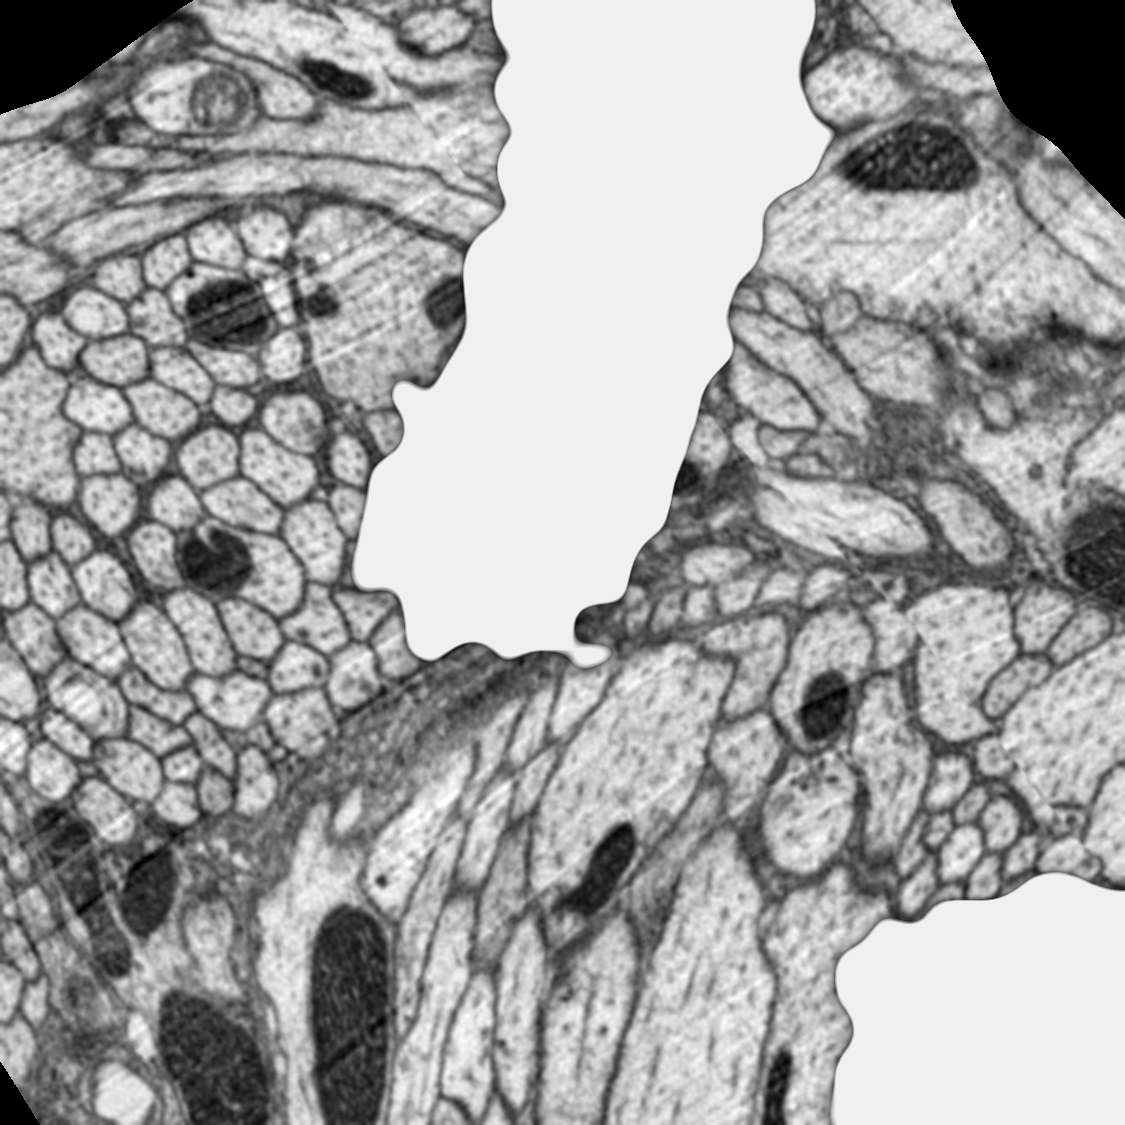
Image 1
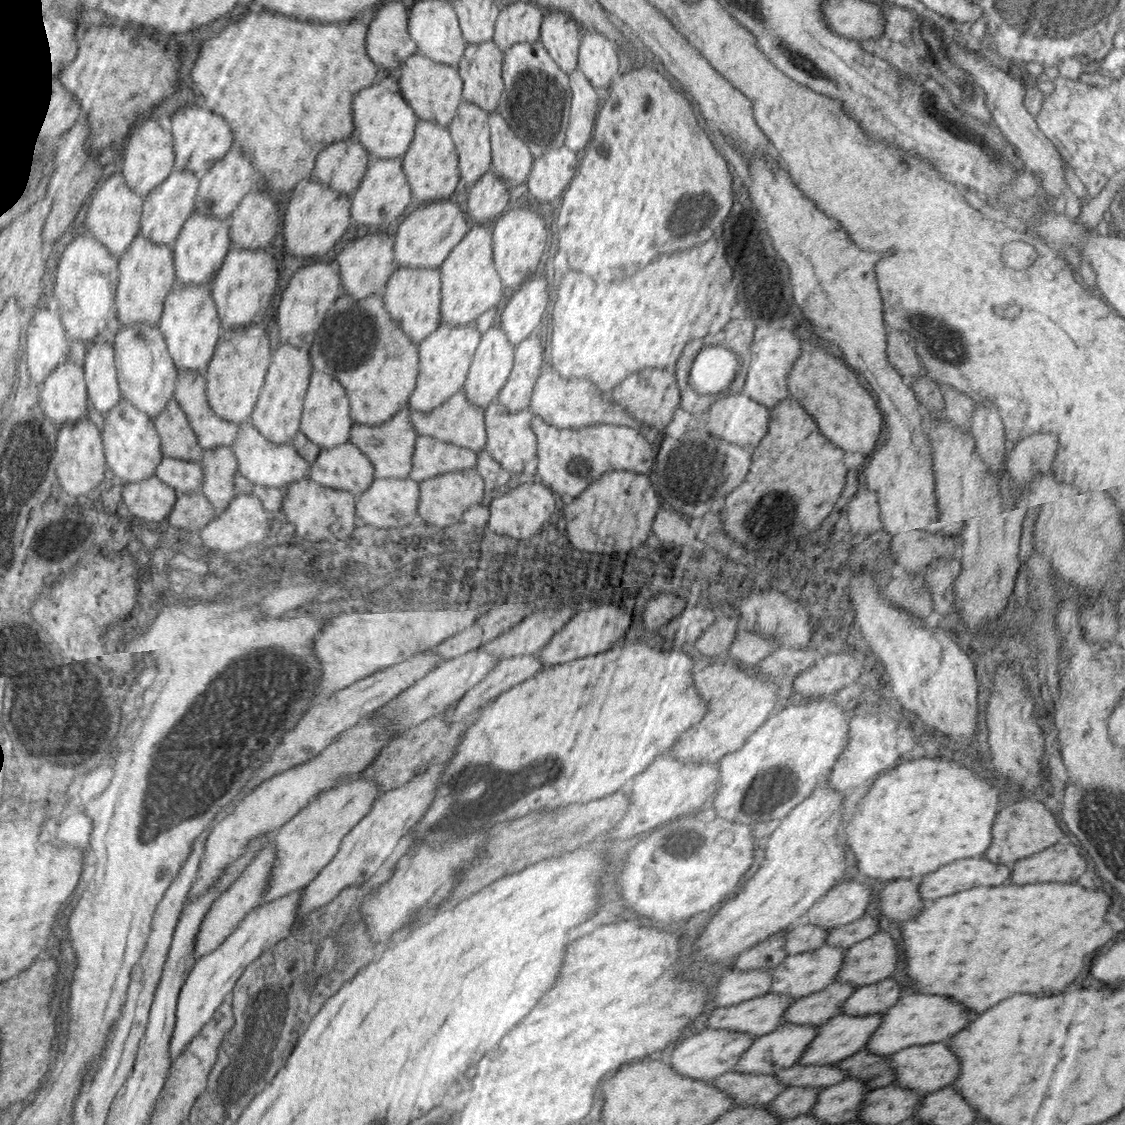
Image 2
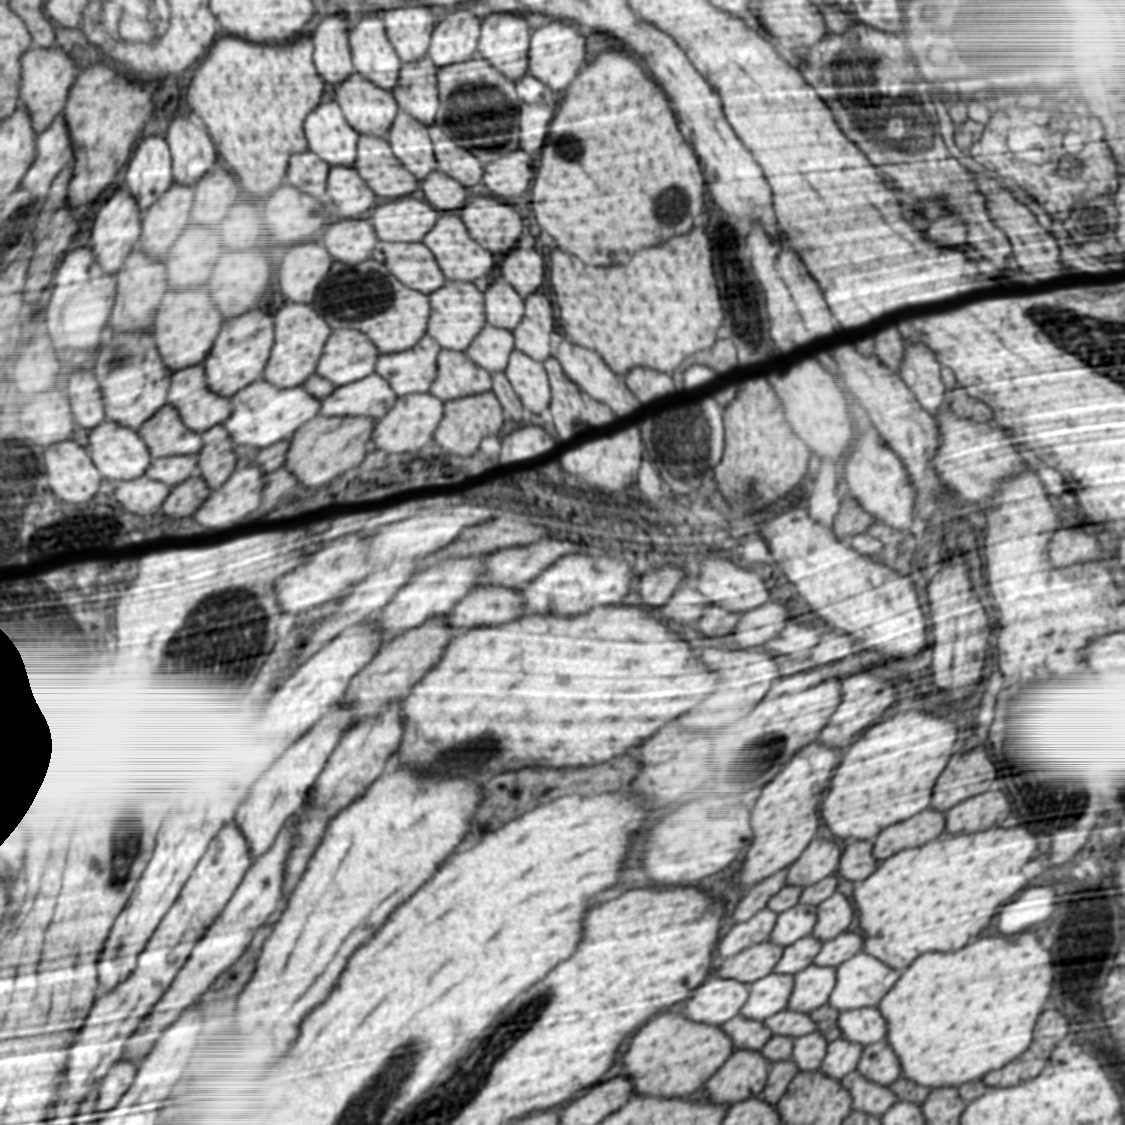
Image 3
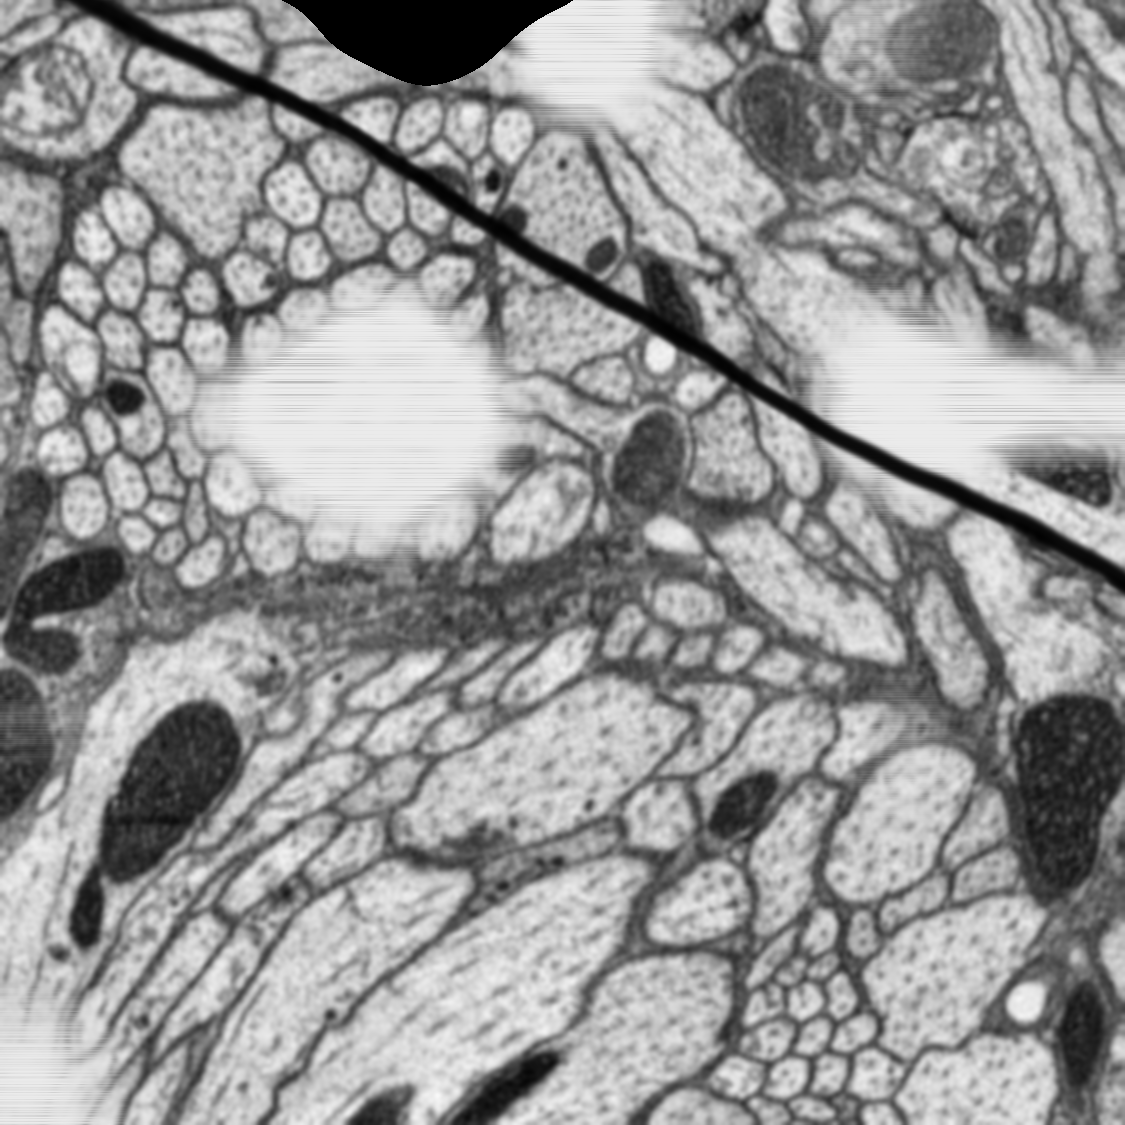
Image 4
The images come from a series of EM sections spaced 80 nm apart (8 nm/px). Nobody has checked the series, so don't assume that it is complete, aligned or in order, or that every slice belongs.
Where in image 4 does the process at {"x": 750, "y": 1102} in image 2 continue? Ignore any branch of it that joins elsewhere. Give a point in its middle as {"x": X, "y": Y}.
{"x": 773, "y": 1116}

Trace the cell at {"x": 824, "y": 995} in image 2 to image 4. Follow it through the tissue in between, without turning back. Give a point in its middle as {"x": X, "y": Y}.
{"x": 812, "y": 1039}

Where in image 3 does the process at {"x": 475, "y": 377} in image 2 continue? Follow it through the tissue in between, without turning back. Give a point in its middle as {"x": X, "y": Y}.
{"x": 503, "y": 302}

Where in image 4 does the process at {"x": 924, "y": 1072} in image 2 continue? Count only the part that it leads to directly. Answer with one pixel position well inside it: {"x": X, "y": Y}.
{"x": 883, "y": 1119}

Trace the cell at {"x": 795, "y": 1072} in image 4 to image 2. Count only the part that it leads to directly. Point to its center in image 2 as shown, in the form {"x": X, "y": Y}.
{"x": 769, "y": 1054}

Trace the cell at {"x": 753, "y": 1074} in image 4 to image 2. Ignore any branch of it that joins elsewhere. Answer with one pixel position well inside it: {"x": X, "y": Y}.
{"x": 709, "y": 1054}

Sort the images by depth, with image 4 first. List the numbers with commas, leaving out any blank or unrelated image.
4, 3, 1, 2

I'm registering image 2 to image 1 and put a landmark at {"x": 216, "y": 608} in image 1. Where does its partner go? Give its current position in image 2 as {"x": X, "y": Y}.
{"x": 311, "y": 379}

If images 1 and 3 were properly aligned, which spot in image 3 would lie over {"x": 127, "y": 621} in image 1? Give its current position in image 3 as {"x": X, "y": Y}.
{"x": 233, "y": 324}

